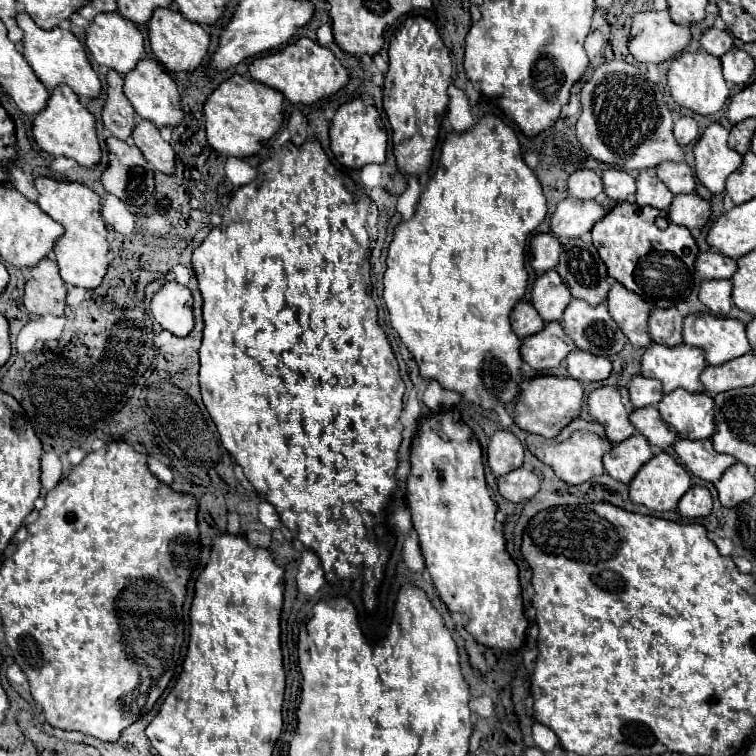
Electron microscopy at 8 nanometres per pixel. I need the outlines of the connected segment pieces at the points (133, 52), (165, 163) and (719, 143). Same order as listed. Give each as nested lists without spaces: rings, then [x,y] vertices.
[[[116,11],[114,13],[98,13],[92,19],[90,27],[86,29],[86,49],[90,51],[92,59],[98,65],[106,65],[106,67],[118,71],[120,75],[124,75],[124,73],[128,73],[128,69],[134,69],[136,61],[142,59],[144,37],[142,37],[140,29],[132,21],[120,17],[120,13],[116,13]]]
[[[138,119],[136,127],[132,131],[132,141],[140,149],[144,159],[150,161],[156,171],[166,173],[166,175],[170,175],[174,171],[174,161],[176,161],[174,149],[170,147],[170,143],[166,143],[160,137],[160,131],[152,121]]]
[[[712,123],[694,145],[696,175],[712,193],[724,193],[726,179],[740,167],[742,157],[728,147],[728,129]]]

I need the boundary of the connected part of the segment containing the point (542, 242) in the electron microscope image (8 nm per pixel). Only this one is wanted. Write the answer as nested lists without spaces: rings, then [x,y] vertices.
[[[540,233],[530,241],[530,265],[536,273],[544,273],[556,267],[560,255],[560,243],[554,235]]]

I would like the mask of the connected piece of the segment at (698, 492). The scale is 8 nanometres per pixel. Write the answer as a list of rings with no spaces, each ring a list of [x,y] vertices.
[[[694,485],[690,487],[680,503],[678,503],[678,511],[684,515],[684,517],[708,517],[710,511],[712,511],[712,495],[706,487],[702,485]]]

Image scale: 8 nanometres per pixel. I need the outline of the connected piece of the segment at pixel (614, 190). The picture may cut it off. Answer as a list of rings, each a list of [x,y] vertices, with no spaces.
[[[604,169],[602,171],[602,183],[604,183],[604,193],[614,199],[614,201],[626,201],[634,191],[636,183],[634,177],[622,169]]]

